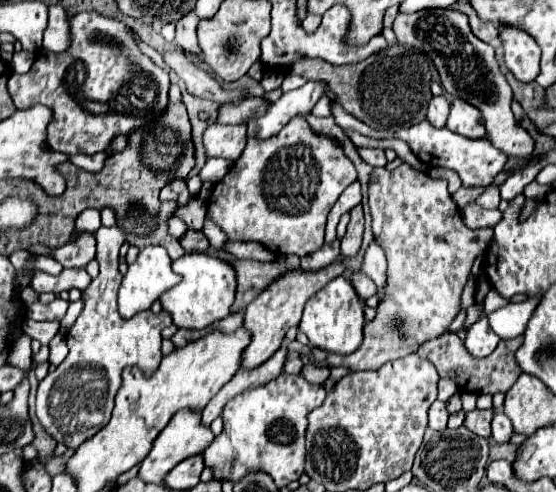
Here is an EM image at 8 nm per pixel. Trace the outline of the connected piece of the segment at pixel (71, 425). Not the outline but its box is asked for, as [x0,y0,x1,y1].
[37,227,171,449]

